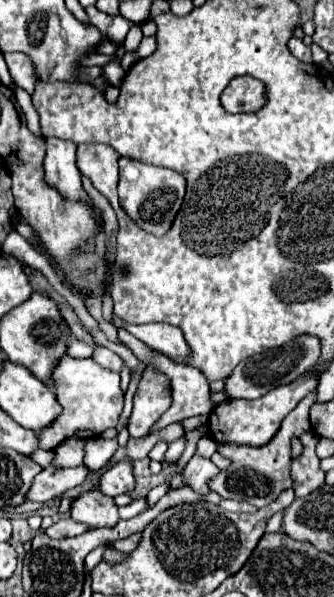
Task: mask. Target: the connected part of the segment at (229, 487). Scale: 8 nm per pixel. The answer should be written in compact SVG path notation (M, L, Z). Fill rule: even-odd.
M316 390L310 392L310 396L302 398L298 406L284 418L280 430L276 432L274 440L262 448L250 448L250 446L240 446L240 444L230 444L222 442L218 444L218 452L226 454L232 464L230 464L230 476L232 478L214 478L212 480L212 490L218 492L222 498L234 498L234 500L244 500L250 502L258 508L268 506L278 498L278 494L286 488L292 488L292 478L290 478L290 438L292 436L302 436L304 432L310 430L310 420L308 420L308 410L316 402Z

